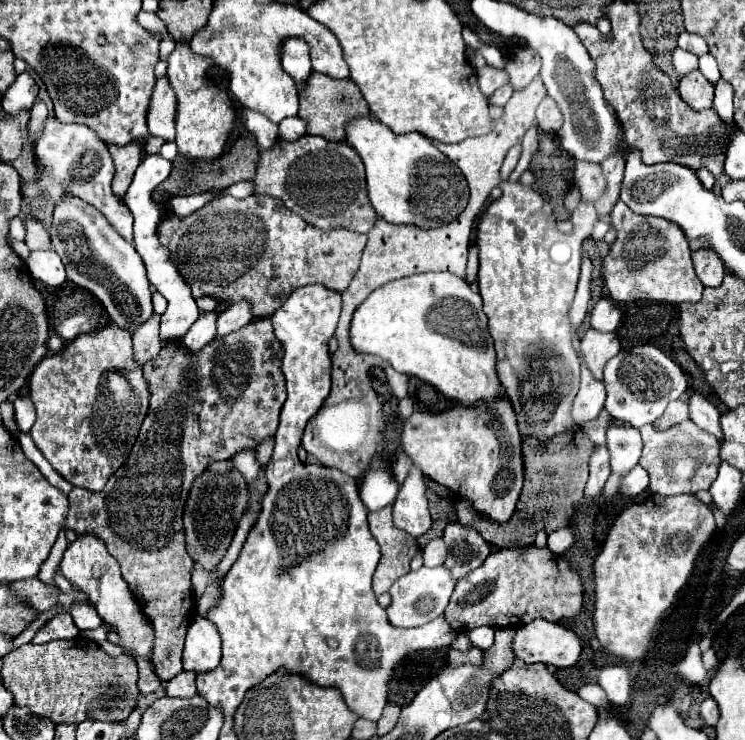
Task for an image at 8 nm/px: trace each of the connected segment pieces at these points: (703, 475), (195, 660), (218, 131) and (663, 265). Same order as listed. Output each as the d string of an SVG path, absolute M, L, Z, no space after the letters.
M691 420L671 426L665 432L655 432L651 424L641 428L643 436L643 454L639 464L649 472L651 484L649 490L661 496L671 494L695 494L697 490L709 490L713 480L717 478L719 468L719 440L701 430Z
M195 616L187 630L183 648L183 668L191 672L209 672L221 660L221 640L217 628L201 616Z
M177 42L175 50L167 58L167 78L171 88L177 94L177 148L179 154L191 160L207 160L217 158L223 152L225 140L231 132L235 112L231 108L231 100L217 86L207 82L205 70L213 66L209 58L201 58L201 54L193 54L189 50L189 42Z
M621 200L611 210L611 224L617 230L617 240L613 242L605 264L605 284L609 288L609 294L615 302L635 302L635 300L655 300L655 302L699 302L703 284L697 278L693 264L691 264L691 250L687 244L687 238L681 234L681 228L675 222L657 218L657 216L639 216L633 210L629 210Z

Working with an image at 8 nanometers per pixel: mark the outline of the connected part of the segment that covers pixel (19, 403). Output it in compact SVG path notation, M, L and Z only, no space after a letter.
M19 396L15 398L15 420L21 432L29 432L33 422L35 422L35 408L29 396Z

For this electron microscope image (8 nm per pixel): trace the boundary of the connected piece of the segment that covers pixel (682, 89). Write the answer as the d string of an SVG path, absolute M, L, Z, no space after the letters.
M699 70L683 76L677 90L693 110L705 110L713 104L713 84Z

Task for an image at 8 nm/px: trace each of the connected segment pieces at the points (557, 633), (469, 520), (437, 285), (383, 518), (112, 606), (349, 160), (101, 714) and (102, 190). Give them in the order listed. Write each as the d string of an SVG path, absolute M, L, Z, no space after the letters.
M533 620L517 630L513 650L517 658L529 664L541 662L555 668L569 668L579 660L583 640L561 624Z
M571 428L563 434L557 434L551 440L537 440L537 438L523 438L523 462L525 462L525 484L519 496L517 508L509 522L499 524L483 514L473 510L471 502L463 498L455 502L457 520L465 526L473 526L481 532L481 536L495 548L517 548L529 546L535 540L537 532L553 532L569 524L575 504L583 498L583 488L587 482L587 460L593 452L593 442L579 428Z
M427 272L391 280L385 286L373 290L365 302L353 312L349 340L359 354L371 354L387 360L397 372L417 376L419 380L435 386L447 398L459 404L471 406L475 402L491 402L503 394L499 378L495 374L495 350L487 332L487 316L481 310L481 296L473 292L467 280L449 272Z
M389 506L369 512L367 518L371 534L381 546L381 560L373 574L373 592L381 596L397 578L409 572L409 562L415 556L415 538L393 524Z
M77 536L73 544L67 546L63 560L59 564L59 574L65 576L75 590L81 590L87 594L89 602L97 608L97 614L115 628L115 632L121 638L121 646L125 652L137 652L139 656L145 656L149 660L149 652L153 648L153 628L141 614L141 608L137 606L127 582L123 580L117 560L109 556L105 550L105 544L97 536Z
M305 134L305 136L297 138L297 142L285 142L285 138L279 138L269 150L261 150L261 146L257 146L257 150L259 150L259 162L257 162L257 170L255 170L255 176L253 176L253 188L255 188L253 192L255 192L255 194L267 194L267 196L279 198L291 212L299 214L307 224L317 226L317 228L321 228L321 230L349 230L349 232L357 232L357 234L367 234L367 232L373 228L373 224L375 224L375 220L377 220L377 214L375 214L373 206L369 206L363 162L361 162L359 154L357 154L347 142L329 142L329 140L321 138L321 136L307 136L307 134Z
M81 636L71 640L53 640L49 644L23 644L3 658L3 686L15 696L17 706L27 706L33 714L49 718L55 724L79 724L87 718L101 722L127 720L137 704L137 664L129 654L111 658L99 644Z
M47 118L45 132L37 140L35 152L43 160L45 170L49 172L49 174L41 174L39 182L29 184L25 190L25 194L37 206L45 204L45 202L37 202L37 186L49 194L49 204L53 204L53 206L59 202L63 190L67 190L73 196L95 206L125 240L129 240L129 242L133 240L133 216L131 216L129 208L123 204L123 200L119 200L111 190L111 180L113 180L113 172L115 172L113 158L111 158L107 146L101 142L101 138L97 138L97 134L93 134L93 130L89 130L83 124L61 124L57 118Z

